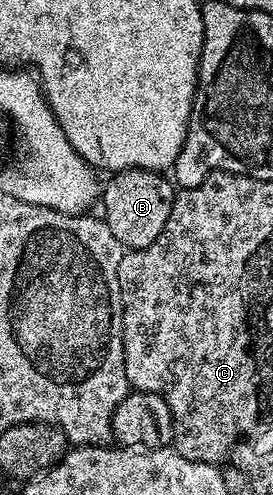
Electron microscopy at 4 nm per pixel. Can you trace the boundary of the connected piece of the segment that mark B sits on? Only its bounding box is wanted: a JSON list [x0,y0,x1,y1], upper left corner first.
[102,170,177,250]

